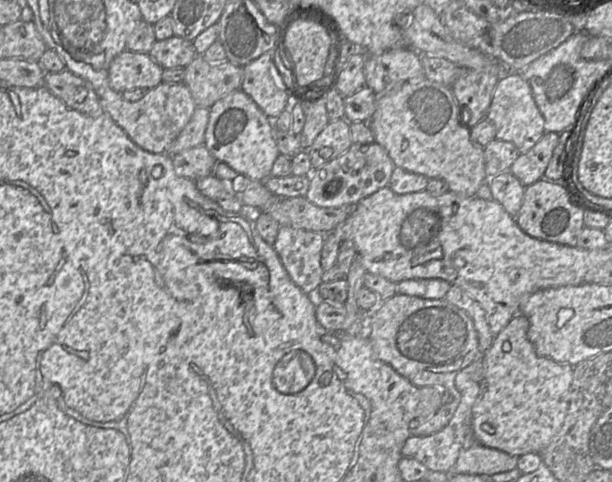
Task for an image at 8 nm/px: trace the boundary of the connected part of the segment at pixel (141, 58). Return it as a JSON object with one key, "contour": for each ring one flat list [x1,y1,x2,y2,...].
{"contour":[[125,49,109,66,109,85,122,93,126,90,149,90,162,83,163,68,148,53]]}

